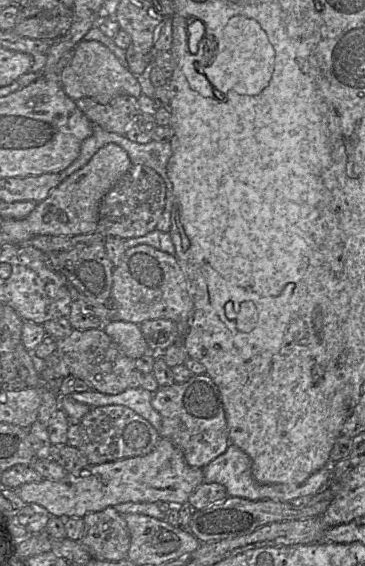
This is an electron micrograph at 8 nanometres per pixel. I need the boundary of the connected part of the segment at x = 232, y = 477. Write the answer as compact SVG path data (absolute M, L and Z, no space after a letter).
M230 443L224 453L216 457L202 468L203 483L219 483L226 488L227 494L249 500L273 499L289 501L298 497L317 493L321 488L329 486L332 481L332 462L329 461L323 468L313 473L301 484L260 484L252 475L251 458L237 445Z

